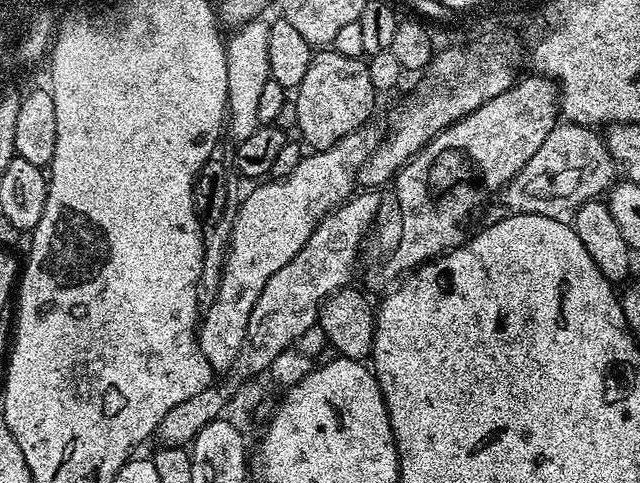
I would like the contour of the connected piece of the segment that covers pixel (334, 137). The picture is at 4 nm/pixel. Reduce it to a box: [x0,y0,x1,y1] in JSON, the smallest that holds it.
[293,50,377,150]

